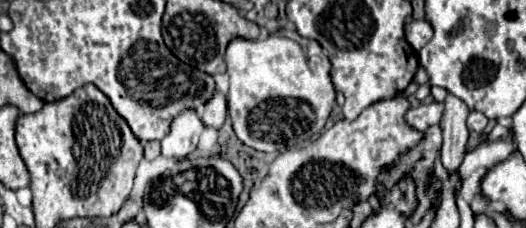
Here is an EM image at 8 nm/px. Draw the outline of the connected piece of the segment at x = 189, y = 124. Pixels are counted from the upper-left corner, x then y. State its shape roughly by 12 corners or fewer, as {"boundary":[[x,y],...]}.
{"boundary":[[196,111],[174,117],[162,155],[182,161],[204,131]]}

